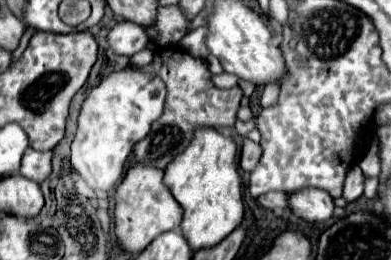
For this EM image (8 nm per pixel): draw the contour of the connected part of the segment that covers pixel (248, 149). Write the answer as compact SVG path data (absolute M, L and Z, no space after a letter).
M245 139L243 149L241 149L241 161L239 161L241 169L251 173L255 169L259 159L261 159L261 147L259 147L259 143L253 143L251 139Z

